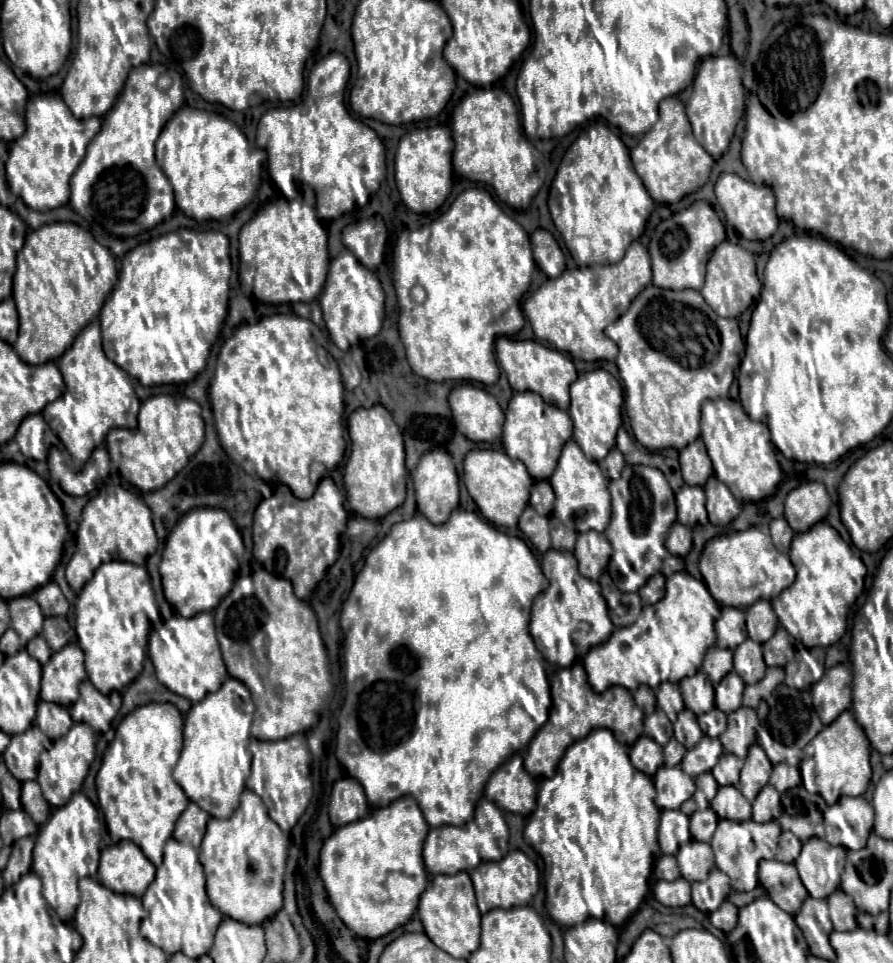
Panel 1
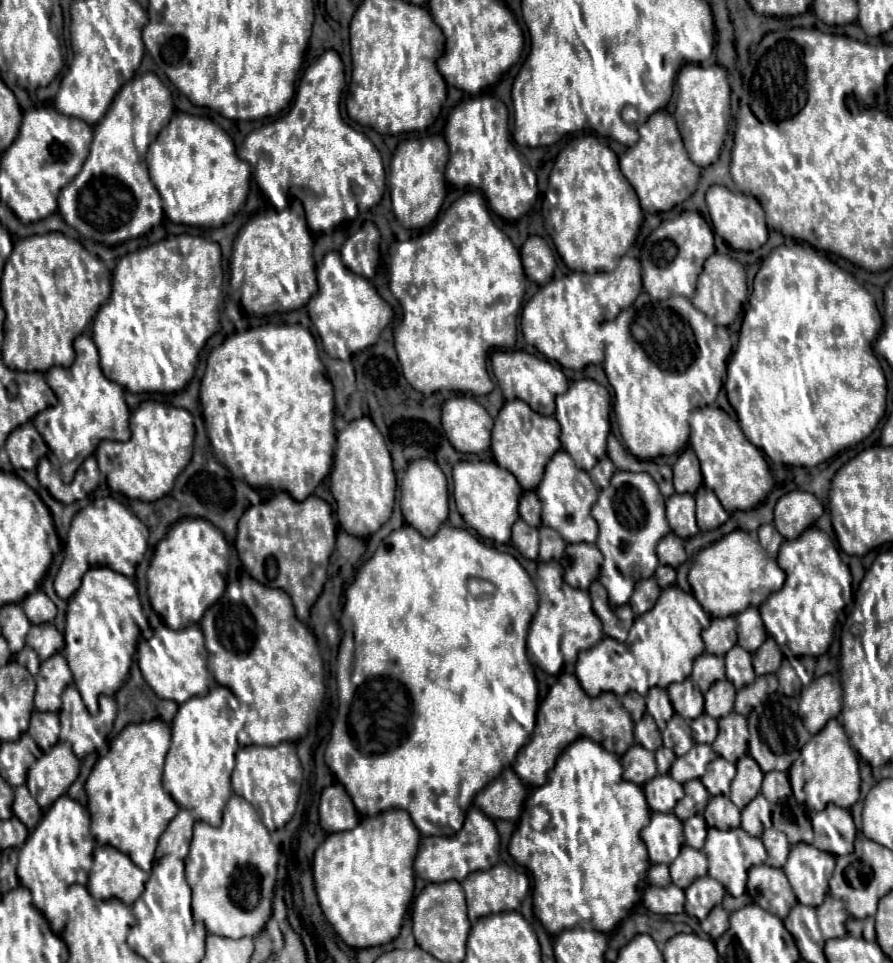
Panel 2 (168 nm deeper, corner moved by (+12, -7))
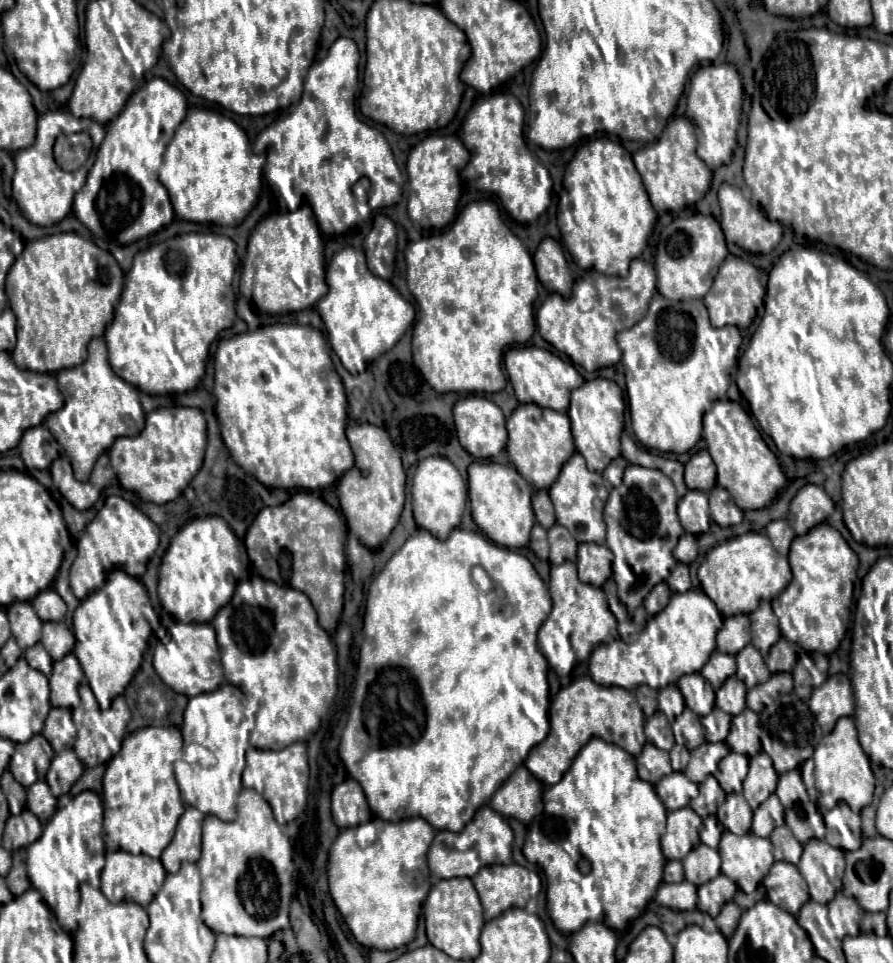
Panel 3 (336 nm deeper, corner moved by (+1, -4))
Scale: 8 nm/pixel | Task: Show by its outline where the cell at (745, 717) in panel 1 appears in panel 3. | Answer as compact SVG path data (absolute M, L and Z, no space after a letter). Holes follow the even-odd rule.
M745 708L739 715L733 716L727 746L733 752L741 752L751 758L761 752L760 730L759 715L751 709Z

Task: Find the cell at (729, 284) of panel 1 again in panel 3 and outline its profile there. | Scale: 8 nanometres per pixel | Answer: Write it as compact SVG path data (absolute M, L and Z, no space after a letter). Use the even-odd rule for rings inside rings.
M729 254L723 260L723 264L719 266L719 272L715 276L711 290L703 298L711 324L715 328L721 328L727 324L733 324L737 328L747 328L755 320L758 309L763 305L765 292L765 287L759 280L757 268L751 262L745 262L745 260Z

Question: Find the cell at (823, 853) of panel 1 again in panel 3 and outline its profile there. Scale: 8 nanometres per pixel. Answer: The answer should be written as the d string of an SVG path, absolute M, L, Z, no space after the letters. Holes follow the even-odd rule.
M811 838L803 846L803 856L797 868L809 886L811 900L827 904L833 900L837 890L841 890L839 876L835 874L835 866L841 866L841 862L845 866L843 850L827 844L825 840Z

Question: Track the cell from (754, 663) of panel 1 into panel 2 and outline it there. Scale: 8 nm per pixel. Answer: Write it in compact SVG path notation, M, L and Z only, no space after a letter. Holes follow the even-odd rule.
M734 645L724 659L726 659L726 679L730 679L730 683L734 683L736 689L742 689L744 685L750 685L754 681L756 673L752 669L752 655L748 651Z

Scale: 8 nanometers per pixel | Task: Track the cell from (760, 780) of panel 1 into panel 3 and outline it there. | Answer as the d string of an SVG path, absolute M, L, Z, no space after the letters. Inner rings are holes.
M761 752L761 756L749 758L749 776L745 778L745 784L743 784L743 796L747 798L753 810L775 792L777 780L779 776L769 756L765 756L765 752Z

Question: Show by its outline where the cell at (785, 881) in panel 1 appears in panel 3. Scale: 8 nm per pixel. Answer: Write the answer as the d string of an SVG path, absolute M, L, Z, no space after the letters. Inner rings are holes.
M775 862L769 870L769 876L765 876L763 884L767 888L769 900L793 916L797 916L801 906L809 902L807 884L795 864Z

